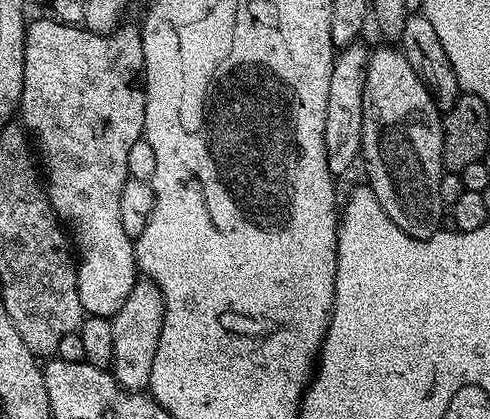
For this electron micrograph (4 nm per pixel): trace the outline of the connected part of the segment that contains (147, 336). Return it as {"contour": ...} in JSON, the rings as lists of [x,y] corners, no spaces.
{"contour":[[[135,282],[128,301],[112,317],[112,349],[114,361],[112,374],[114,380],[125,391],[145,392],[152,377],[152,361],[156,361],[156,349],[160,345],[160,329],[164,325],[164,299],[155,283]]]}

